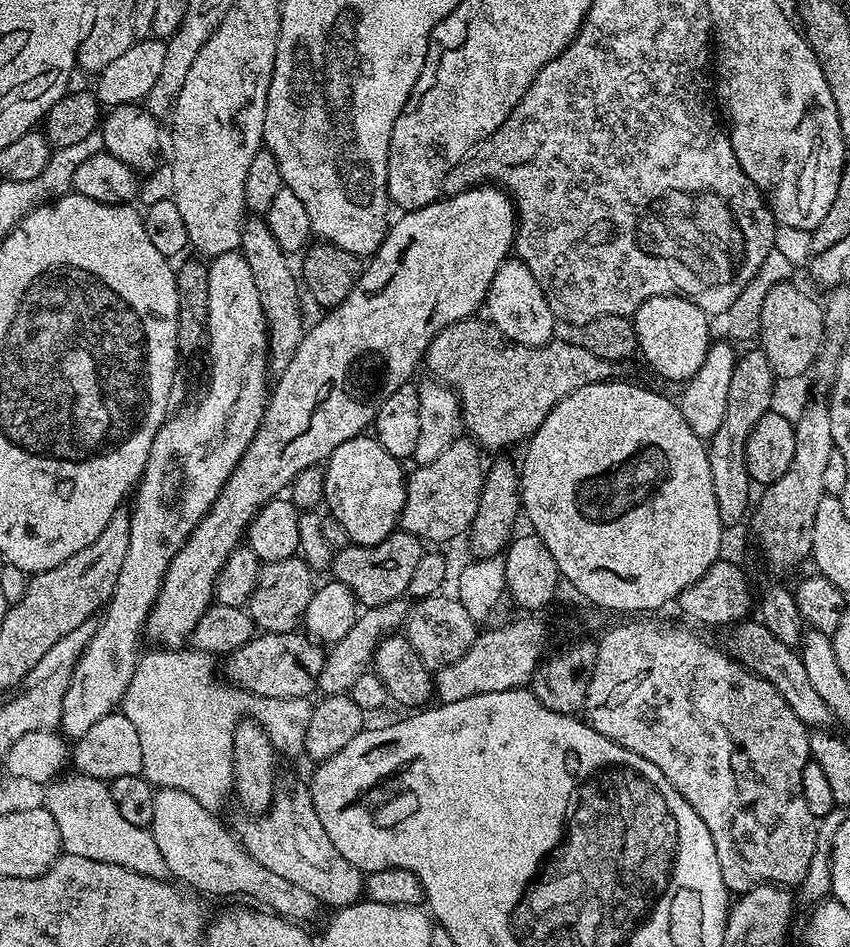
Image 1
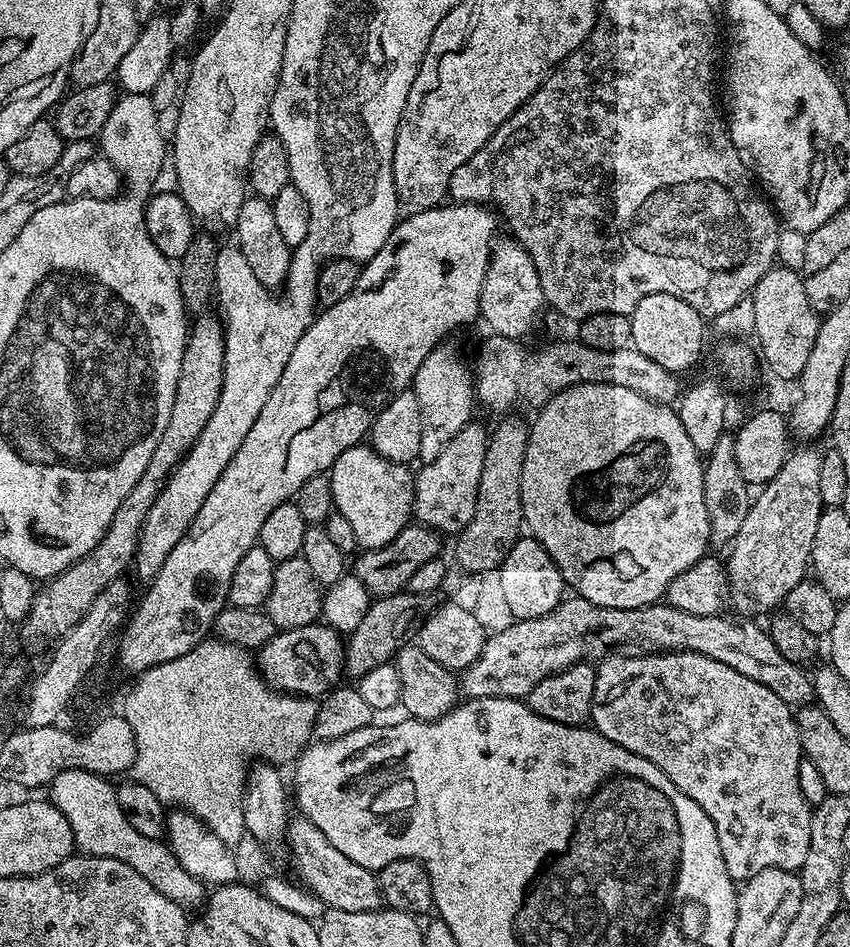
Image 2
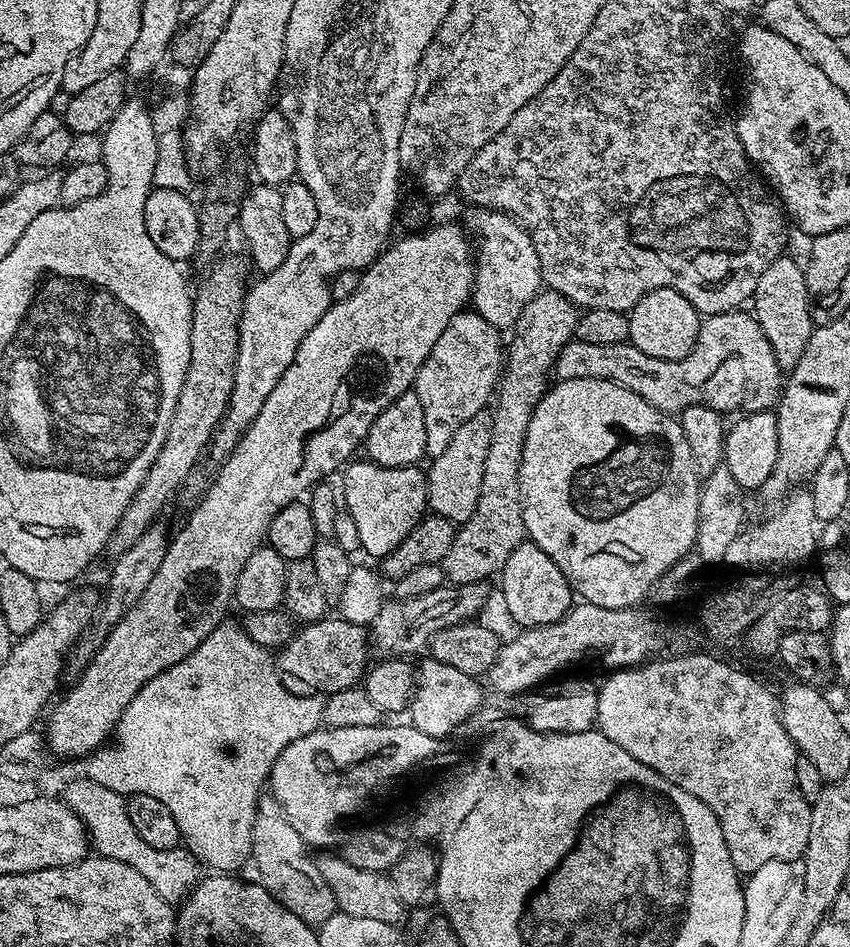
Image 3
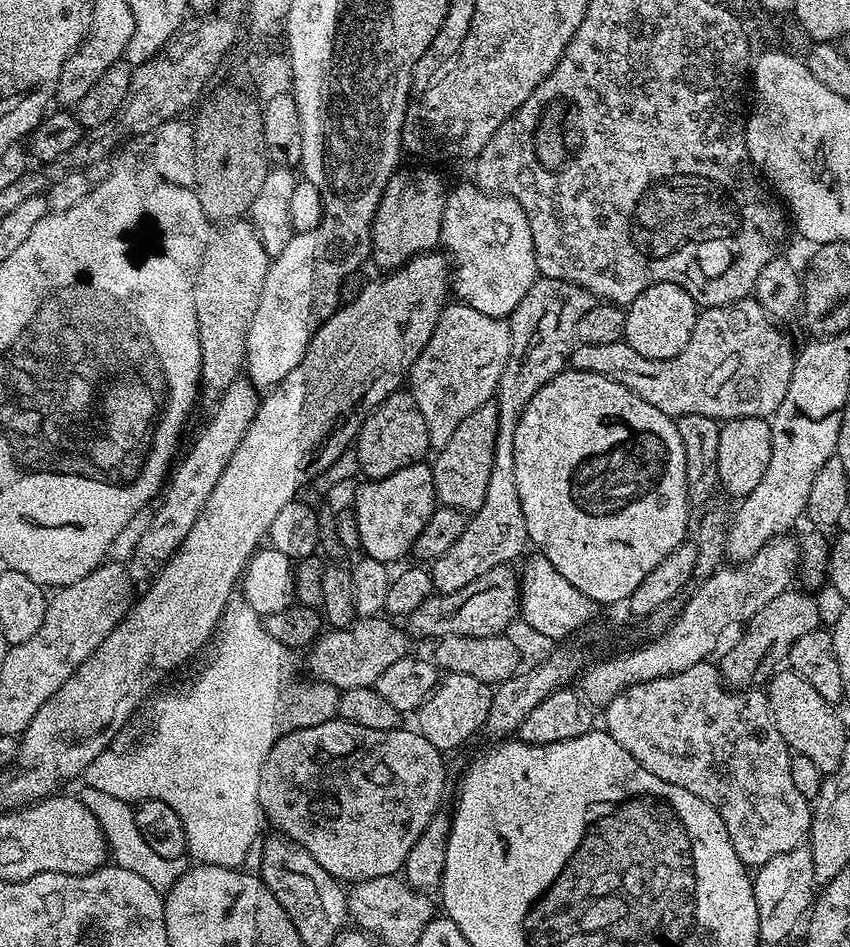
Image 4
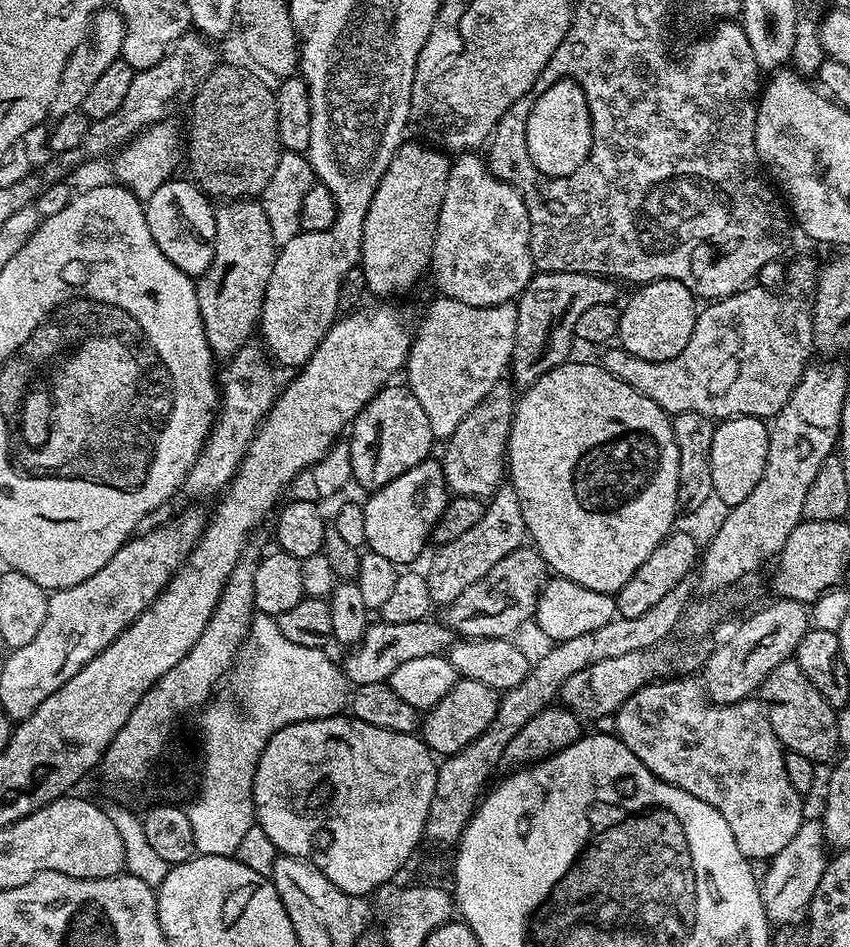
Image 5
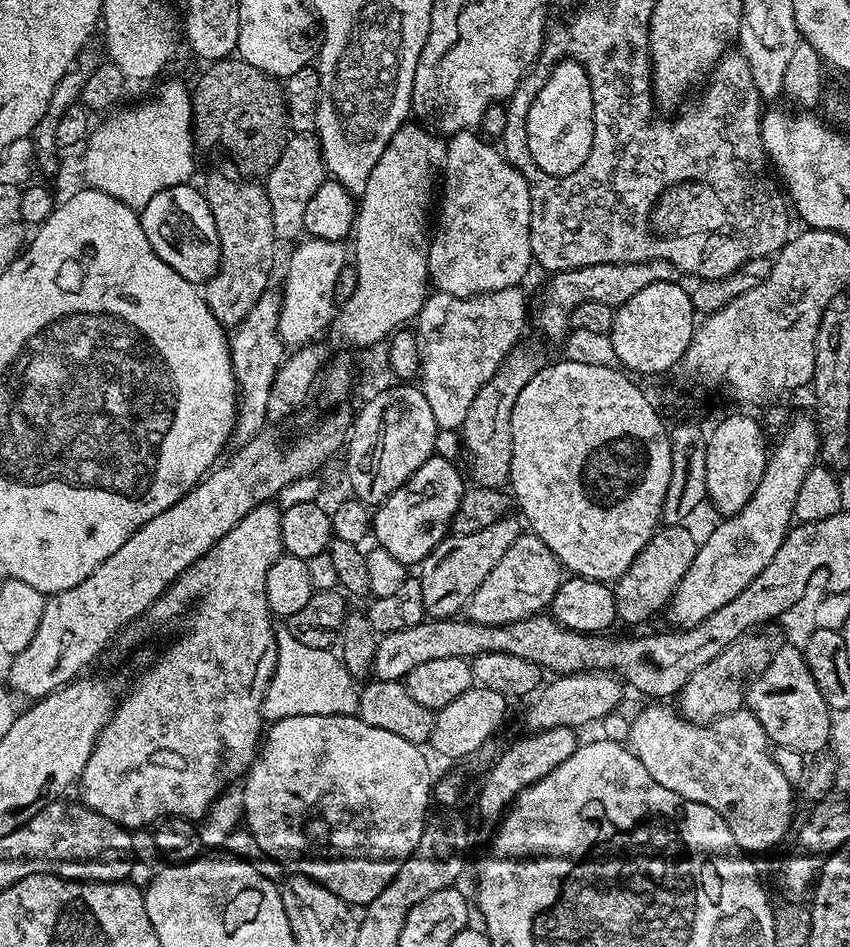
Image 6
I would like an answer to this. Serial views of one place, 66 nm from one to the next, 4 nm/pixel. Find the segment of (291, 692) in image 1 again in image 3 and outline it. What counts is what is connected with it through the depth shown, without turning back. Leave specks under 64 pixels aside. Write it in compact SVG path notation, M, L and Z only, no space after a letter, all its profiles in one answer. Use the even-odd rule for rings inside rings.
M325 618L315 620L313 624L304 624L301 629L278 652L278 667L289 681L297 680L308 687L305 689L316 694L355 688L363 681L370 667L370 632L365 625Z

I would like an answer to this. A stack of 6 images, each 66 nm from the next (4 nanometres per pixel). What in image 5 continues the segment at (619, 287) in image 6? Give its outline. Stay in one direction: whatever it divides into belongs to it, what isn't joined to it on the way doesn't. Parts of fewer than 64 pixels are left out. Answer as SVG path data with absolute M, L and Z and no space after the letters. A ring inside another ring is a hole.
M537 271L518 297L518 330L510 365L511 379L517 385L527 386L542 378L542 374L554 370L557 364L569 363L571 356L568 355L576 340L578 318L582 318L590 306L616 304L616 288L617 281L606 276L585 272Z

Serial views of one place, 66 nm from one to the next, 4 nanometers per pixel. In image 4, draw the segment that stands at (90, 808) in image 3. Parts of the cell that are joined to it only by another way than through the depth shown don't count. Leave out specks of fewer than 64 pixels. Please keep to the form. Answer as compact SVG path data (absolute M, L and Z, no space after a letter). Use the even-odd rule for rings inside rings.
M85 785L82 790L78 794L78 799L94 814L96 819L98 819L99 825L102 826L113 863L119 868L131 870L134 874L141 875L146 882L149 882L150 886L161 894L167 893L174 882L187 871L187 861L183 857L178 859L159 857L147 845L146 840L139 833L138 824L134 820L135 809L133 805L123 802L120 798L111 797L110 794L103 793L102 790L95 790L95 788L88 785Z

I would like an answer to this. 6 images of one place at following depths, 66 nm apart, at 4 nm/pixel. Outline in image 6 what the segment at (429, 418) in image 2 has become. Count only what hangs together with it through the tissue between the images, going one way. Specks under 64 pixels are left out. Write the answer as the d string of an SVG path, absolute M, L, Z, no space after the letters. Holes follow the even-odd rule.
M519 287L481 296L455 296L433 291L418 317L420 370L418 387L434 413L437 429L463 429L470 402L494 378L494 370L521 343L528 304Z

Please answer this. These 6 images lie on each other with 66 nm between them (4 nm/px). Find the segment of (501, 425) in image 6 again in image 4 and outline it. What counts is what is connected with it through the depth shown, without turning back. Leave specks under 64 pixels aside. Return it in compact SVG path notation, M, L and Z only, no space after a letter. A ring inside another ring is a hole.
M489 402L478 406L470 418L464 419L454 430L450 442L436 453L436 461L430 467L434 474L436 499L443 507L457 508L460 512L471 514L477 512L486 498L486 486L490 486L490 472L494 466L494 450L498 430L499 410L495 403Z

